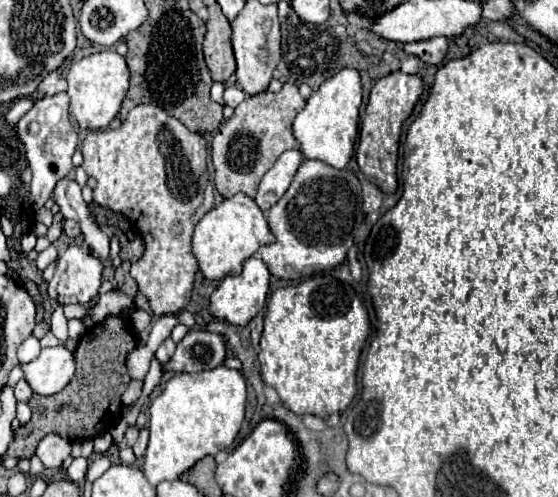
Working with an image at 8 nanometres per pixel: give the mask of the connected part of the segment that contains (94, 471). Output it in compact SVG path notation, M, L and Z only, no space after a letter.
M100 456L100 458L96 458L96 460L90 464L90 468L88 468L86 480L96 480L96 478L100 478L108 468L110 468L110 460L108 460L108 456Z

